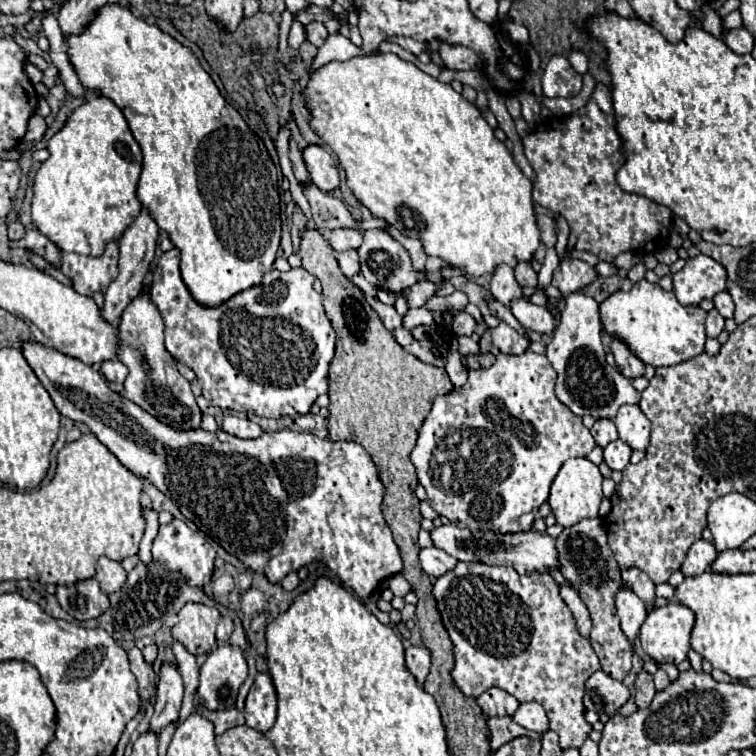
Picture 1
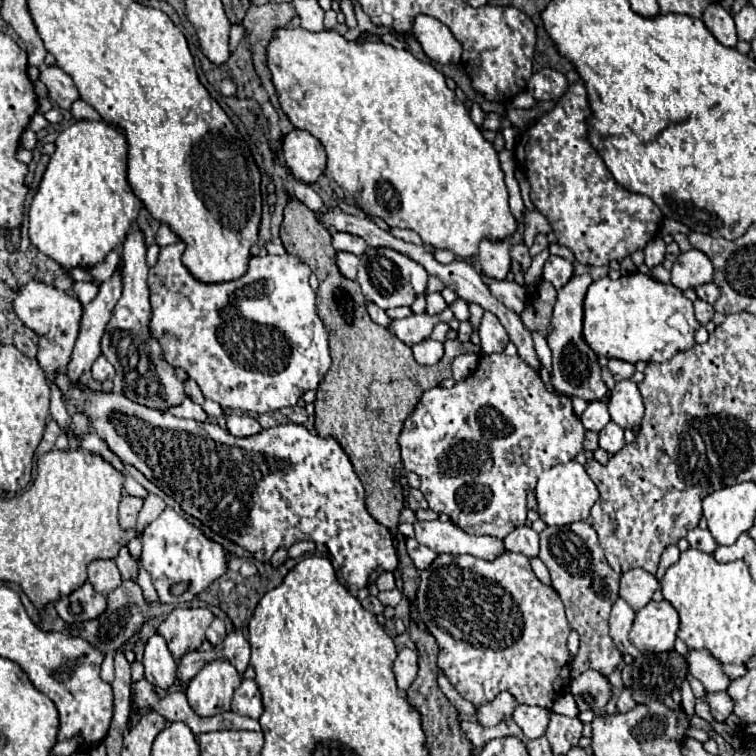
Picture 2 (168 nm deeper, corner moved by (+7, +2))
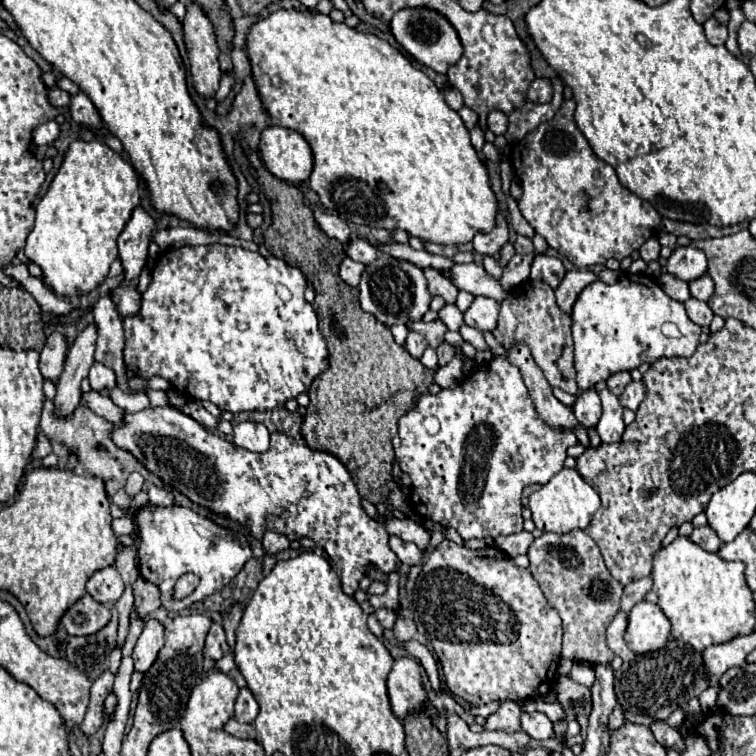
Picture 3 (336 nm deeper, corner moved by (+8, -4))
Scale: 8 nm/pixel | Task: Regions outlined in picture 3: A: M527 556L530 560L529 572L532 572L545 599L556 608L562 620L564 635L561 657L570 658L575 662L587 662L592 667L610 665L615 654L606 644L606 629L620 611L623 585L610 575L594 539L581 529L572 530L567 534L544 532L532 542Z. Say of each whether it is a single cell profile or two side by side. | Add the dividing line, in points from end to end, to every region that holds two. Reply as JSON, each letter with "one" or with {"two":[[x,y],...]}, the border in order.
{"A":"one"}

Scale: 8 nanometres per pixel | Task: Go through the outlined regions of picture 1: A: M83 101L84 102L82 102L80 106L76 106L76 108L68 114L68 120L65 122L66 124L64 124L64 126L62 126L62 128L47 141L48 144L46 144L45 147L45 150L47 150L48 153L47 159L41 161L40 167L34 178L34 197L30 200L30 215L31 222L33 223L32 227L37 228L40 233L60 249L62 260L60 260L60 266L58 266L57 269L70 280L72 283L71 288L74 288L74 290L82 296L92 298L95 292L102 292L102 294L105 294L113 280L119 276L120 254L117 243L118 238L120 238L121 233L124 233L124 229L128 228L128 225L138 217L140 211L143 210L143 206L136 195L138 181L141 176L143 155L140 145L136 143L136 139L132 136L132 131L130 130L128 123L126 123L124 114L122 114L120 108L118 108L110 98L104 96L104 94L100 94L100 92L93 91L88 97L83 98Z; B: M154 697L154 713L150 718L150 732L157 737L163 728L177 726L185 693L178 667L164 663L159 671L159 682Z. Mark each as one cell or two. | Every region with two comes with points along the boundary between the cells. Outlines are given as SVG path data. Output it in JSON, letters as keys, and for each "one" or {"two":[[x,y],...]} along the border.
{"A":{"two":[[116,241],[110,240],[99,255],[61,251]]},"B":"one"}

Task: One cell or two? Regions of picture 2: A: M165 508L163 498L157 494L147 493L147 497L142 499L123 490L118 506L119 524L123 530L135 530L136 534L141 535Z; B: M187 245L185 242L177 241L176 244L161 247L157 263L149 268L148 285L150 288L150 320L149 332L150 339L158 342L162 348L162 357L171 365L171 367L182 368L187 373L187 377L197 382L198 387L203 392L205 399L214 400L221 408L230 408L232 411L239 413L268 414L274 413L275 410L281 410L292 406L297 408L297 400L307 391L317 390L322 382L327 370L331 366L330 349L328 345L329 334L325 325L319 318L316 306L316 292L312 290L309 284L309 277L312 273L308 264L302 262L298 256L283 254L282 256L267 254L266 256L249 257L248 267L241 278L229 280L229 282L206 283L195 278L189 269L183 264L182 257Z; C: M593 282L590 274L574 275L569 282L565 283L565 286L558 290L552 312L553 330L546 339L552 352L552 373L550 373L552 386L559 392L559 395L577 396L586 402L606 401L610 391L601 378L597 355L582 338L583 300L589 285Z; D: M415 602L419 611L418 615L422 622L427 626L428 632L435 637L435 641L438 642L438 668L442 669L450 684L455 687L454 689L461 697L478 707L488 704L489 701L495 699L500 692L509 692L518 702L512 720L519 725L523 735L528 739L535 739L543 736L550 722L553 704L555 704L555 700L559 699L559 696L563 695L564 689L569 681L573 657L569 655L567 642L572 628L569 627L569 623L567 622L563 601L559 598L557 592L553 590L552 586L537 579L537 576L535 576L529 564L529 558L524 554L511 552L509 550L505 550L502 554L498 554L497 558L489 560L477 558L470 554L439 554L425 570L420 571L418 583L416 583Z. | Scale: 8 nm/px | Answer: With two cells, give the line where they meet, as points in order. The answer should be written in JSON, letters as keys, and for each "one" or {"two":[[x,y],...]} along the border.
{"A":{"two":[[144,499],[136,517],[135,529]]},"B":"one","C":"one","D":{"two":[[518,705],[520,703],[541,705],[551,709]]}}

